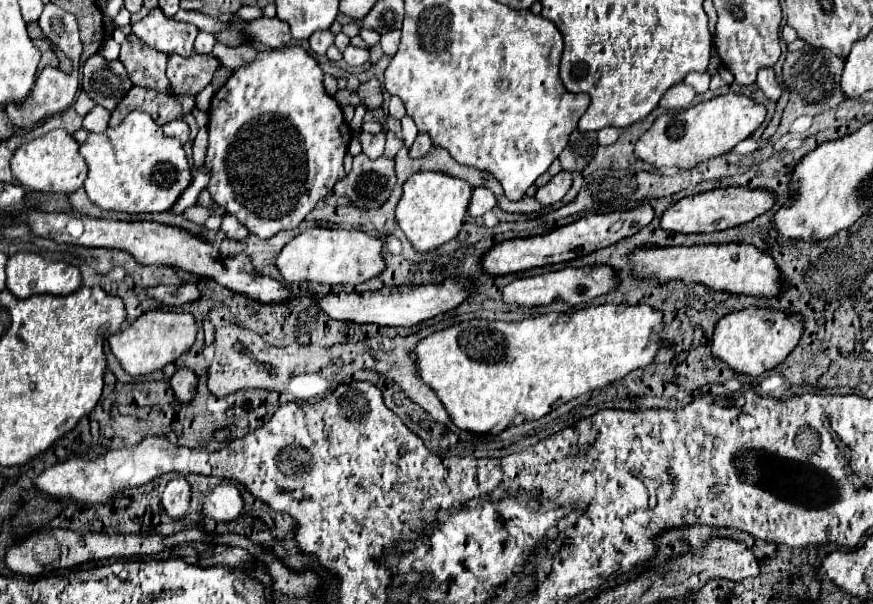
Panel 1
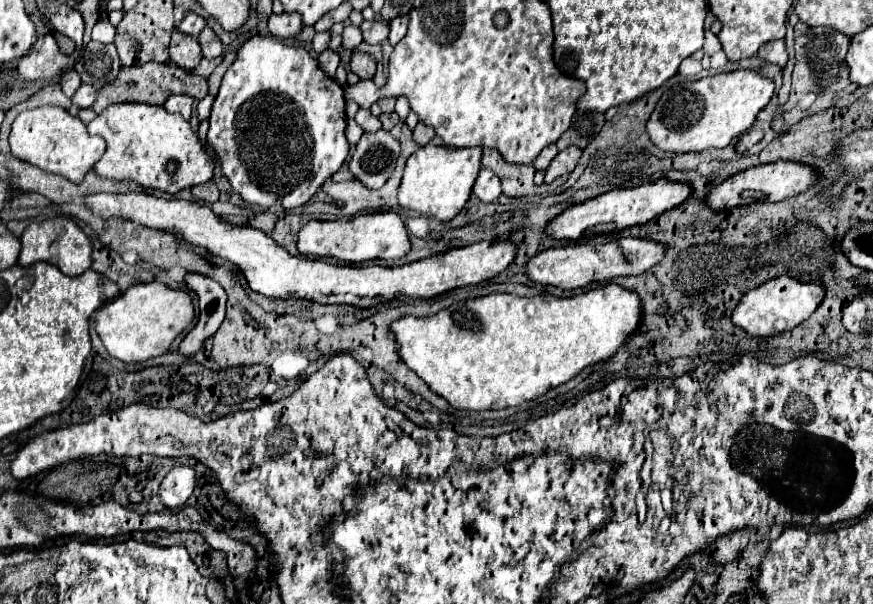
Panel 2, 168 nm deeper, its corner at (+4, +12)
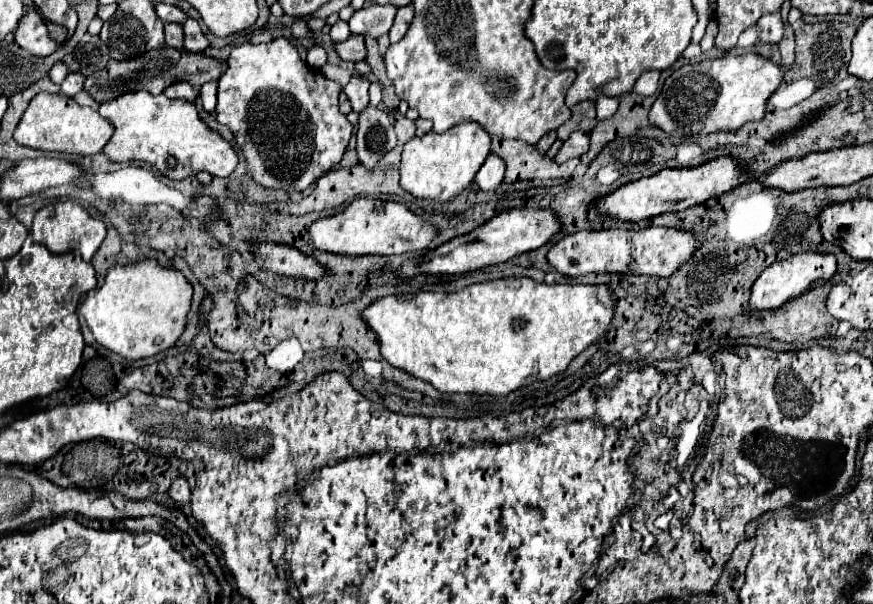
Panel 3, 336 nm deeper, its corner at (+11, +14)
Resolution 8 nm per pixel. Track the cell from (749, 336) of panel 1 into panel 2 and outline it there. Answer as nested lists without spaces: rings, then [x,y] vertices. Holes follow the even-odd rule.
[[[788,275],[766,281],[764,285],[748,291],[732,313],[732,323],[744,333],[756,339],[768,339],[792,331],[796,325],[804,323],[824,299],[824,287],[814,283],[800,283]]]

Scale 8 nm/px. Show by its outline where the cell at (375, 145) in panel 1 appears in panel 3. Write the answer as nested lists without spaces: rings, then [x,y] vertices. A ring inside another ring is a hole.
[[[353,75],[349,79],[349,83],[345,85],[345,95],[349,97],[351,105],[353,105],[353,111],[361,113],[361,109],[365,109],[369,105],[369,79],[363,77],[363,75]]]

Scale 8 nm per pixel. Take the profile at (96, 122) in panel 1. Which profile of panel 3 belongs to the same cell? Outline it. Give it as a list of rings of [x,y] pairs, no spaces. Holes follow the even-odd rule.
[[[69,71],[65,81],[61,83],[61,93],[67,97],[75,97],[75,93],[79,93],[83,89],[83,81],[85,81],[85,77],[81,73]]]

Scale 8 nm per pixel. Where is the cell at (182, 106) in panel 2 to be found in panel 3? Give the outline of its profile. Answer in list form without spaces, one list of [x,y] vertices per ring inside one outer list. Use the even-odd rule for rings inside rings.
[[[177,81],[173,85],[169,85],[165,91],[163,91],[167,97],[171,99],[187,99],[187,101],[195,101],[195,97],[199,95],[199,89],[185,83],[185,81]]]

